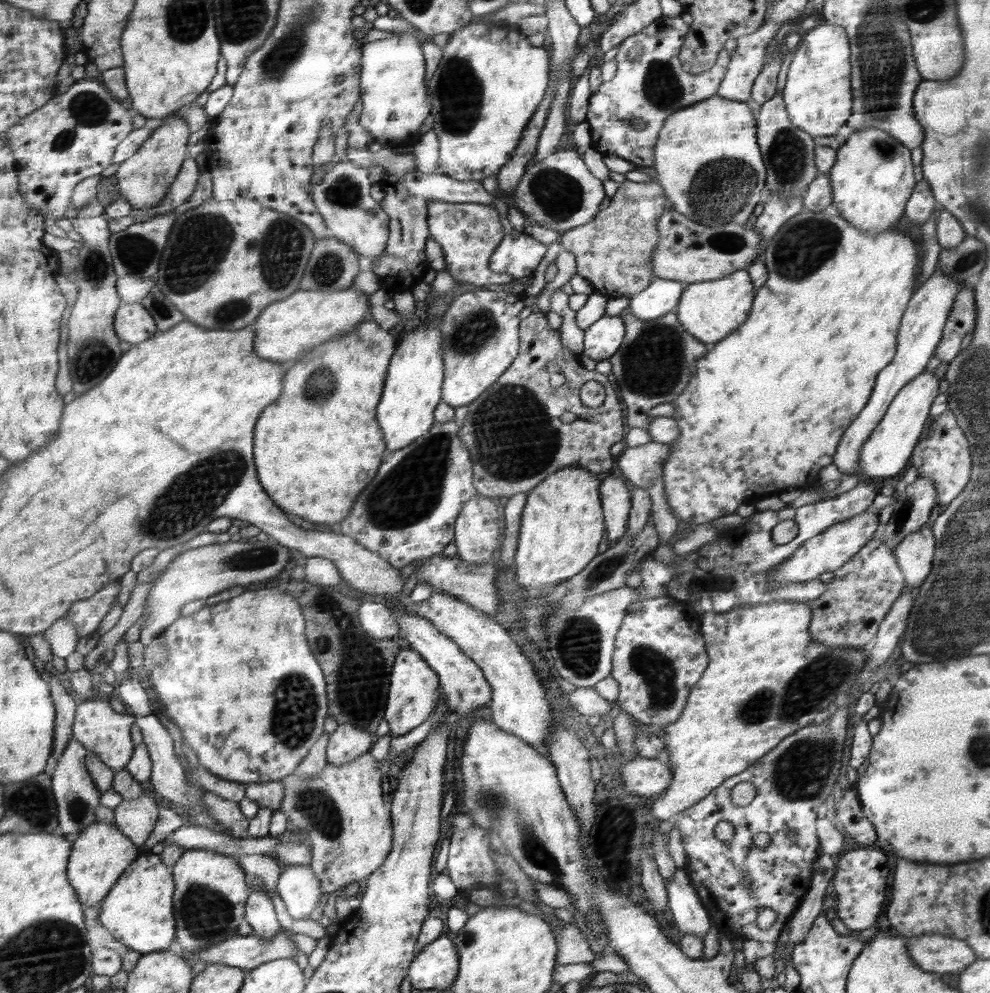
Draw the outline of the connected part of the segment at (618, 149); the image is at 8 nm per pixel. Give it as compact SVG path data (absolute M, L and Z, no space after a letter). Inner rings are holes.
M662 16L639 35L624 40L615 57L617 70L612 80L602 82L598 91L591 94L585 120L591 128L591 149L603 156L618 156L629 160L636 167L655 166L655 145L664 120L692 104L710 99L719 90L720 83L727 75L730 63L728 54L719 56L719 64L702 74L688 73L679 61L679 52L689 25L681 16ZM636 44L642 45L641 57L628 60L628 50ZM632 122L644 122L644 128L636 128Z

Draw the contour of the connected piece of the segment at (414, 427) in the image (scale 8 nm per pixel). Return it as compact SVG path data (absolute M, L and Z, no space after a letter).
M422 323L402 338L400 352L396 352L396 360L392 360L392 372L387 372L388 388L383 388L384 400L379 402L380 428L389 451L399 451L426 435L435 424L435 408L442 402L443 330Z

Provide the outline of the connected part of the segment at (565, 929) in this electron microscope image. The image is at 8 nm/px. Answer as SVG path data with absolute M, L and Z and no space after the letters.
M559 921L558 926L552 925L552 932L558 944L556 966L579 962L592 963L595 960L595 954L590 949L588 941L584 939L582 931L578 930L576 923Z

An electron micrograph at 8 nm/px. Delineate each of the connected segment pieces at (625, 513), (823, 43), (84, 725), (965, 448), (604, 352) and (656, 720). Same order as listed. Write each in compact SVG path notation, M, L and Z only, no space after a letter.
M605 474L602 485L604 517L607 522L608 541L615 544L627 534L628 519L633 502L629 483Z
M821 22L807 30L792 53L792 63L783 89L786 112L794 127L801 128L813 138L833 136L850 118L852 88L850 44L842 26Z
M96 698L87 700L79 705L74 724L74 736L84 746L98 754L104 763L116 772L123 771L130 765L134 751L136 751L136 744L132 740L132 724L137 722L137 717L130 711L122 714L116 712L110 701L105 702Z
M948 409L929 421L925 434L915 447L912 465L918 470L918 478L932 480L932 484L939 492L937 499L939 507L951 504L970 482L972 470L970 448L970 442L960 428L958 418Z
M620 315L604 316L583 336L583 354L592 360L610 359L626 338L627 328Z
M669 594L658 598L640 598L633 603L615 639L614 670L611 676L618 682L619 689L614 705L651 727L663 728L668 723L676 722L709 663L701 622L701 616L687 601L678 600Z

